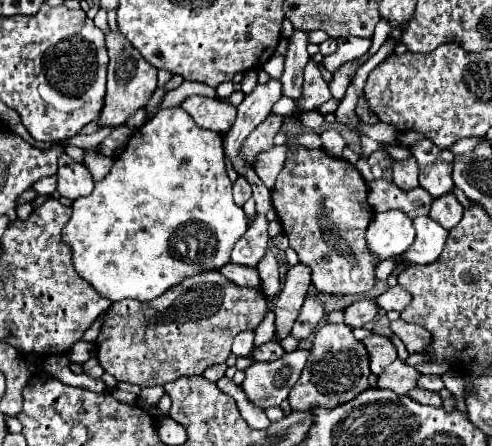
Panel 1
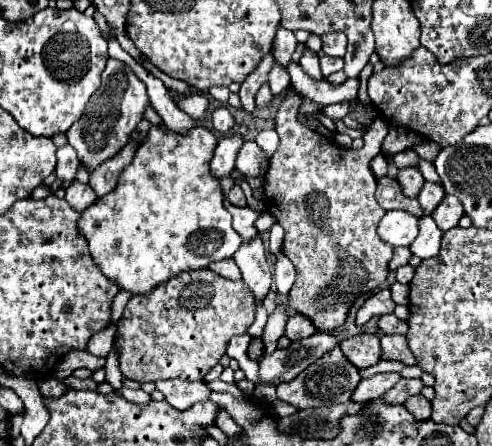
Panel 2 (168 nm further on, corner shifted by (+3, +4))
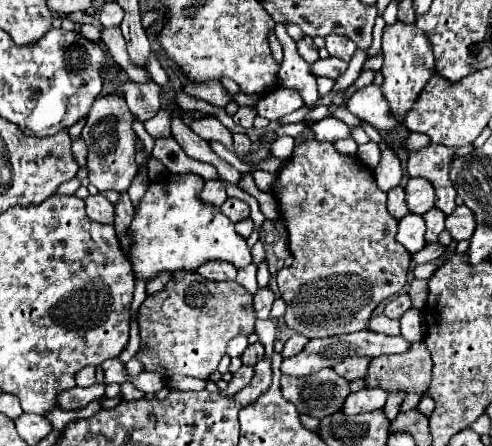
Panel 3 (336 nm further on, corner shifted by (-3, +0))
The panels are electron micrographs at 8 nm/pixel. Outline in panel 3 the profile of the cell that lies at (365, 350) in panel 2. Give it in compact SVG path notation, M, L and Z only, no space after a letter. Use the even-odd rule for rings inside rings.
M351 357L351 359L343 359L341 363L337 363L333 367L333 371L347 381L355 381L355 379L363 379L363 375L367 373L367 363L369 363L369 359Z

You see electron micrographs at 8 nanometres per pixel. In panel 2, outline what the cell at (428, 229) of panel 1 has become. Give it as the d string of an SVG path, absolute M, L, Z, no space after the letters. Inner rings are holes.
M423 215L419 219L419 235L411 245L411 253L421 259L435 257L441 247L441 235L443 231L433 223L433 219L429 215Z

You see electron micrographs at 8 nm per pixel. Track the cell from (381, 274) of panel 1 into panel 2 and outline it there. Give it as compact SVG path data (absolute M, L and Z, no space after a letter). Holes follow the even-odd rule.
M399 247L399 249L395 249L395 253L393 253L393 259L389 261L389 271L395 271L397 267L405 265L405 263L409 261L409 257L411 257L411 251L409 251L409 247Z

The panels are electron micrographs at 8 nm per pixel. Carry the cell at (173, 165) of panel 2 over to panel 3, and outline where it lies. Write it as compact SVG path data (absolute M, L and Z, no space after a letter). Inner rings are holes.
M193 173L175 175L169 183L153 183L131 223L133 247L129 251L129 261L133 265L135 277L151 279L163 271L195 271L199 265L221 259L237 269L247 267L251 259L251 251L241 235L235 233L233 223L217 209L203 203L197 193L203 187L203 179Z

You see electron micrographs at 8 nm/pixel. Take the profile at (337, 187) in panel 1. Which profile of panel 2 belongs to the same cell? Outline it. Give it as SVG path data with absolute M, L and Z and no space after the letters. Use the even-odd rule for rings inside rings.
M289 87L275 113L275 131L279 133L281 143L275 155L271 157L267 169L267 177L263 183L263 203L267 209L271 209L269 213L285 229L283 253L297 269L297 281L293 283L293 289L289 293L289 307L313 319L313 325L317 329L327 331L343 325L351 303L361 293L369 293L379 287L389 273L387 263L393 255L393 247L383 243L375 233L375 227L381 215L385 215L385 209L381 209L375 201L375 175L369 167L371 159L381 151L381 143L387 137L389 125L377 117L369 125L367 135L363 137L365 145L359 151L345 149L339 147L333 139L325 139L317 131L299 123L297 113L301 103L303 95Z

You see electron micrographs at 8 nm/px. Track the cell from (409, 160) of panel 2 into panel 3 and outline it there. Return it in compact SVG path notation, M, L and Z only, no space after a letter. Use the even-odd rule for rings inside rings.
M431 143L429 147L411 153L407 161L409 177L423 177L433 183L435 191L439 191L439 195L435 195L435 207L445 215L457 207L457 191L449 179L449 167L455 157L455 149Z

